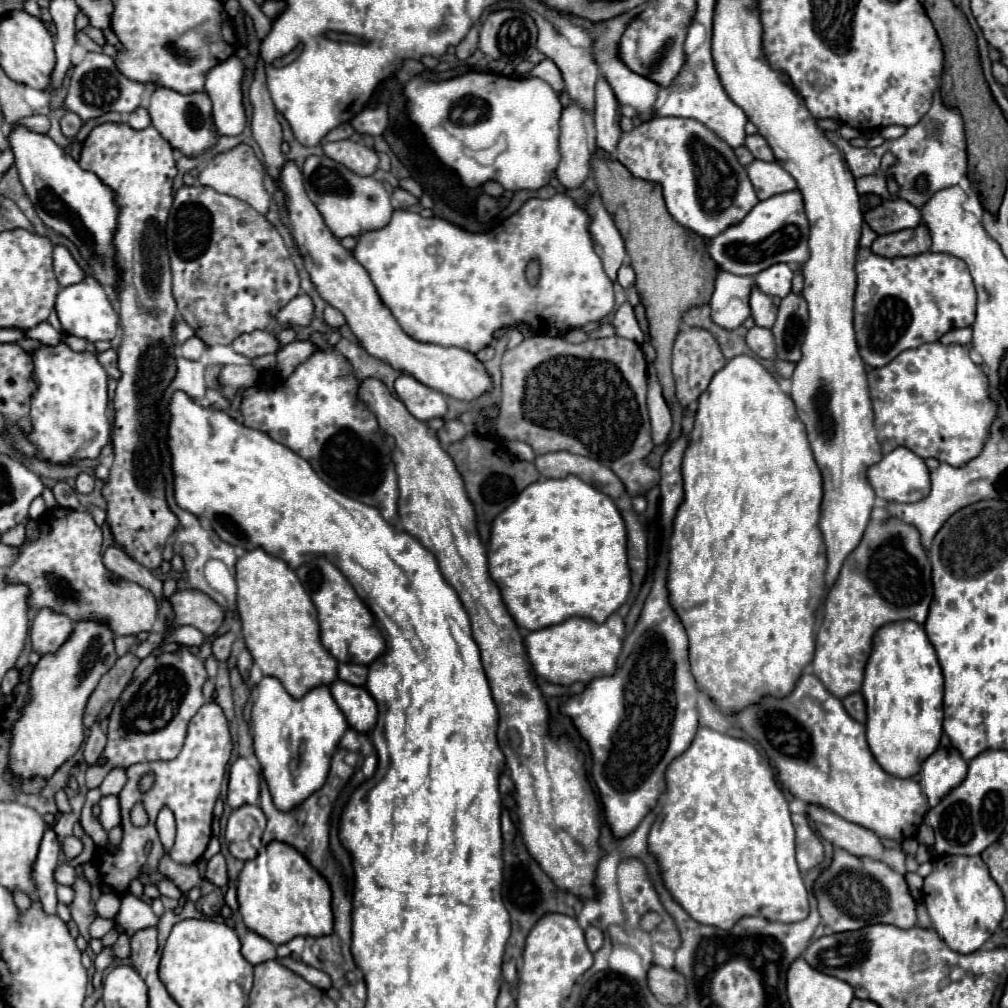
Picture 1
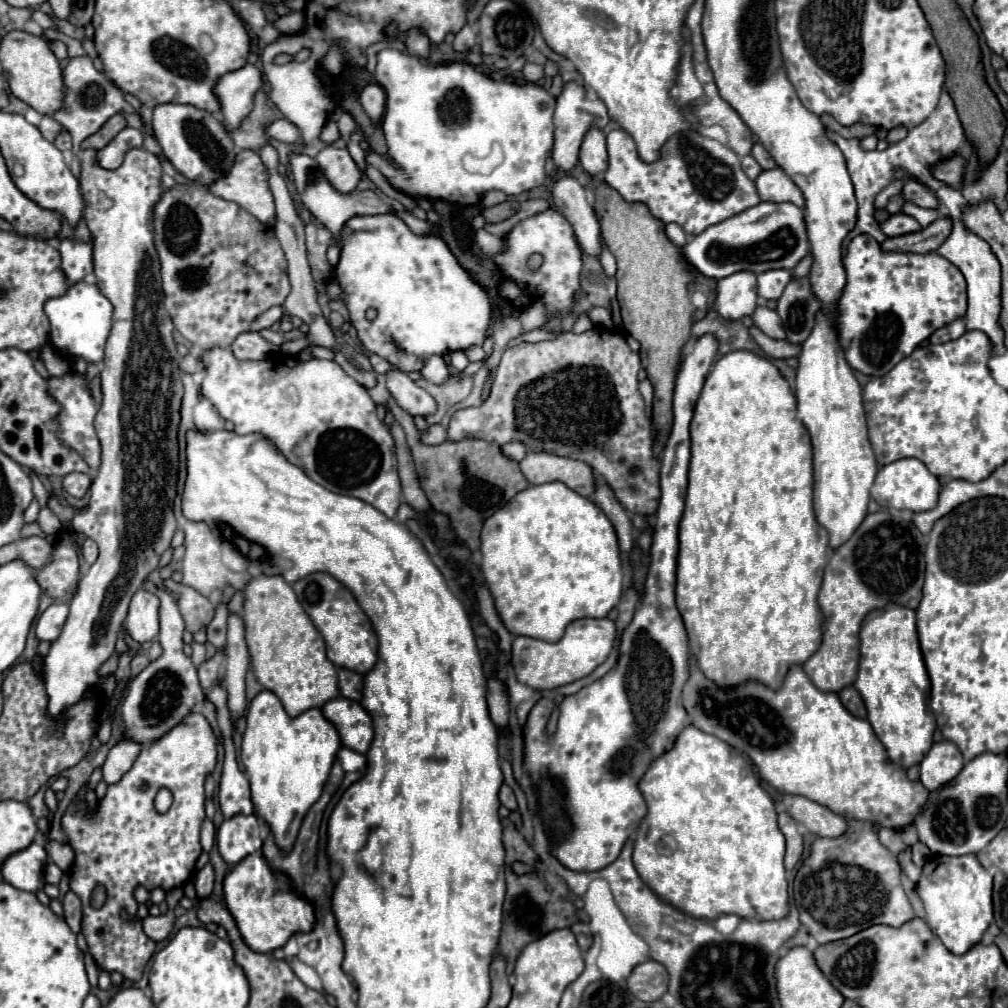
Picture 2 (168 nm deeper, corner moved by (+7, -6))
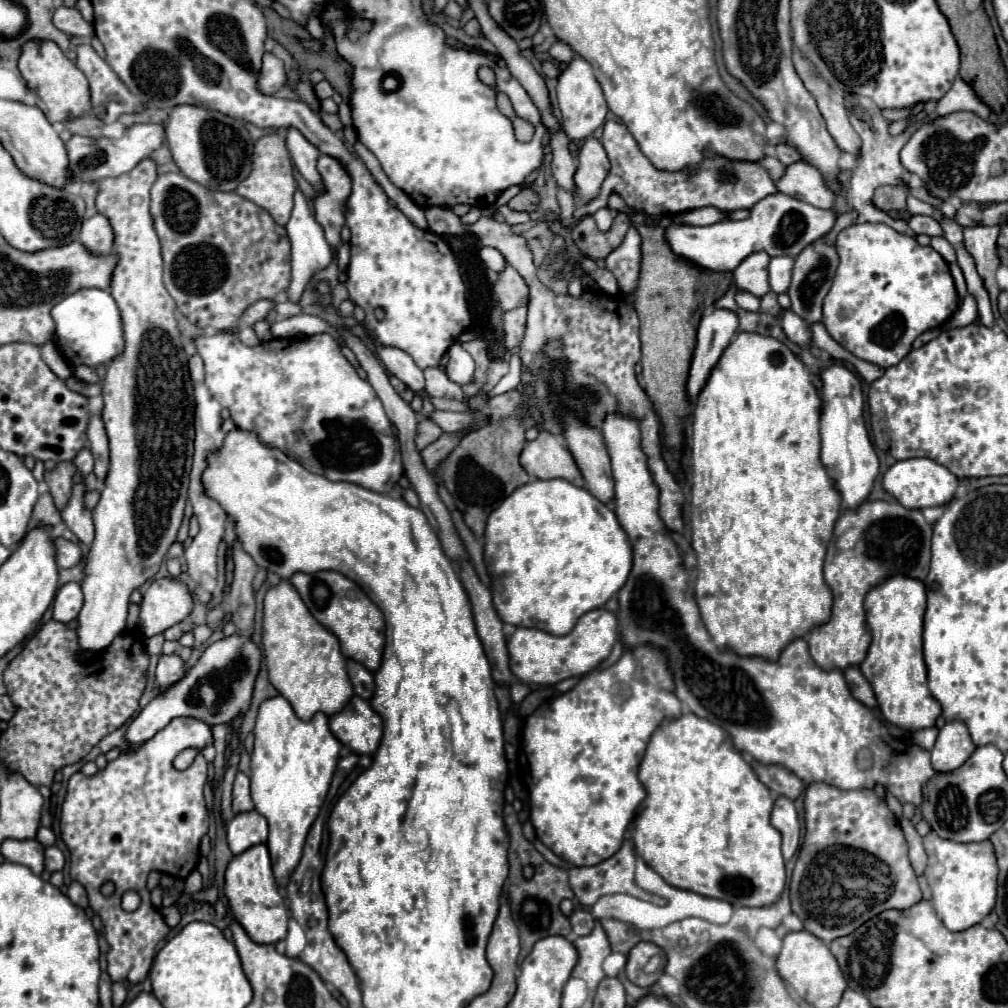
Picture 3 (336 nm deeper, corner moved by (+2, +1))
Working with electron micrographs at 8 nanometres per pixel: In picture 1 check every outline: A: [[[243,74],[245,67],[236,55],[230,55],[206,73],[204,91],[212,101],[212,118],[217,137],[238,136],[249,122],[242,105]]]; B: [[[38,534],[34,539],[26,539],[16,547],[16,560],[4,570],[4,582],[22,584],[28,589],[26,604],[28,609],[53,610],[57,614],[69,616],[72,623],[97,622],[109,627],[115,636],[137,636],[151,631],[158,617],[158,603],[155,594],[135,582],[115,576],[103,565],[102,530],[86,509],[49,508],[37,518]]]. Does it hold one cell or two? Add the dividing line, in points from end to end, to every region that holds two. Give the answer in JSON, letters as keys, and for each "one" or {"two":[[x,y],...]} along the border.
{"A":"one","B":"one"}

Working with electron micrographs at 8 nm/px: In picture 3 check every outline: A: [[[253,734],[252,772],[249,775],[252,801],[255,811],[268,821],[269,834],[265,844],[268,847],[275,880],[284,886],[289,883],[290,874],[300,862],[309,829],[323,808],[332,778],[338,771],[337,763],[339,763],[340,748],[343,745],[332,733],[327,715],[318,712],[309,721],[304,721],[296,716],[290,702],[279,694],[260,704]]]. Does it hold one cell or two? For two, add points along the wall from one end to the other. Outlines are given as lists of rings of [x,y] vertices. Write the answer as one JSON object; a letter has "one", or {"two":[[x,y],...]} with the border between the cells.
{"A":"one"}

